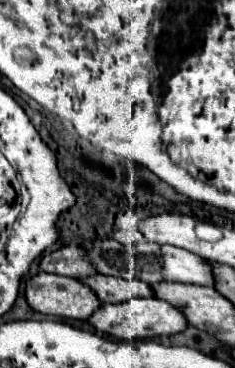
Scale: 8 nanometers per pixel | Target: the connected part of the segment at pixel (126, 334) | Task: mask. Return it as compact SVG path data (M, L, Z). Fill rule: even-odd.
M131 298L129 302L119 304L101 304L99 310L95 310L87 320L95 330L115 336L119 340L149 340L155 336L165 334L177 334L187 328L187 320L179 310L173 310L173 306L167 306L167 302L159 302L157 298Z

